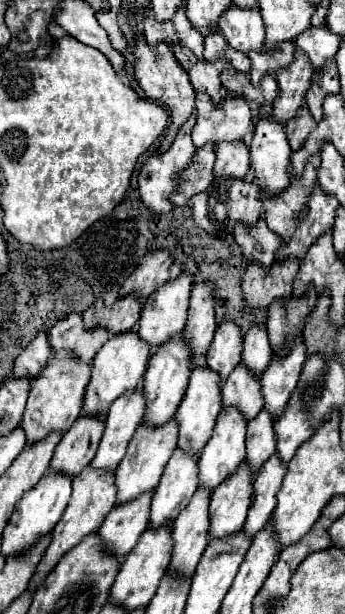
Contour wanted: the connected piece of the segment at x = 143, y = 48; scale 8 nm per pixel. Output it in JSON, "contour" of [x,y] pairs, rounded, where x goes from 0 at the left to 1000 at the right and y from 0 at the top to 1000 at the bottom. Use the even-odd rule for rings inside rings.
{"contour":[[[371,26],[371,36],[377,36],[377,42],[388,49],[388,62],[394,62],[394,75],[383,81],[388,91],[394,91],[394,98],[388,98],[388,127],[394,127],[394,134],[406,137],[406,143],[423,150],[423,156],[435,163],[481,169],[487,179],[493,179],[493,186],[499,186],[499,199],[493,199],[493,205],[481,212],[481,225],[464,235],[464,244],[481,244],[499,235],[499,228],[504,228],[510,215],[522,212],[522,205],[562,182],[562,143],[551,140],[545,117],[504,94],[499,78],[481,68],[458,68],[458,75],[435,78],[429,68],[423,68],[423,62],[417,62],[417,55],[394,42],[394,33],[383,26]]]}

